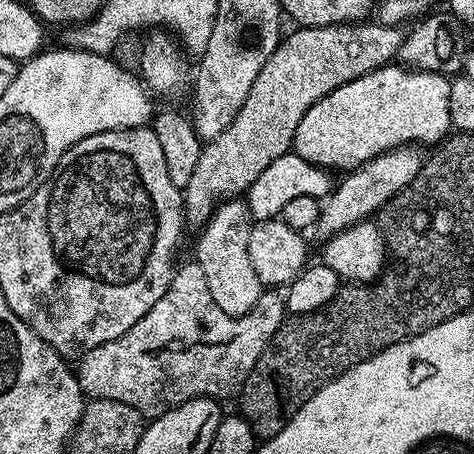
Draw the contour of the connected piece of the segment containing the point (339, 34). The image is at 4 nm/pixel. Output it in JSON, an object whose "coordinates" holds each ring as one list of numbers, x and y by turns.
{"coordinates":[[363,20,335,26,304,26,294,28,291,34,289,31,279,41,276,52,268,56,264,68,260,68,260,76,256,76,252,89,248,91,248,100,244,100,240,112,236,112,236,120,232,120,232,124,228,124,228,128,224,128,220,136,209,139,203,145,200,160,192,172,192,180,188,180,184,188,185,221,189,225,191,222,194,228,201,228,206,225,220,200,245,195,260,176,260,172,264,172,264,168,272,164,272,160,280,160,280,156,291,153,296,128,300,128,300,120,304,120,304,112,308,112,312,104,316,104,336,88,382,66,389,66,397,59,404,37,402,29,401,25,387,24,381,20]]}

